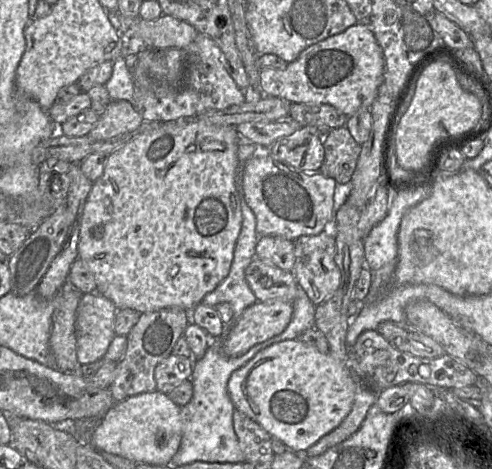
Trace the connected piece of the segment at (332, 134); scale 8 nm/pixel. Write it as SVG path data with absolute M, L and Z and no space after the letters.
M346 126L325 130L324 159L319 172L339 184L349 184L361 151Z

